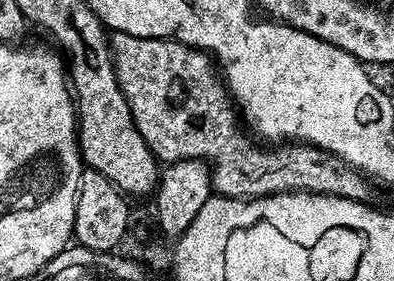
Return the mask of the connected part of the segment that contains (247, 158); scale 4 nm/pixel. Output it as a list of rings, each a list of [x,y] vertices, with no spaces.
[[[123,31],[113,32],[109,41],[118,84],[128,101],[136,129],[140,137],[144,137],[154,158],[163,164],[185,159],[205,160],[212,168],[213,190],[228,199],[262,199],[266,195],[278,195],[281,191],[311,191],[317,195],[369,200],[371,184],[366,176],[343,159],[331,155],[329,151],[321,151],[319,147],[311,147],[301,141],[275,146],[278,147],[275,151],[269,151],[266,147],[253,147],[250,144],[251,136],[238,128],[240,119],[232,96],[215,60],[206,52],[178,43],[174,39],[132,37]]]

